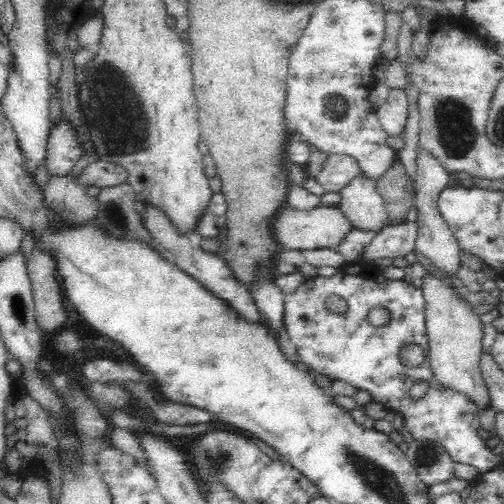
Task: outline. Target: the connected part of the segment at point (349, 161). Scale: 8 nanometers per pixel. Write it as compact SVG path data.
M340 153L331 154L321 170L314 179L323 186L324 192L340 193L340 190L344 190L350 181L362 173L354 157Z

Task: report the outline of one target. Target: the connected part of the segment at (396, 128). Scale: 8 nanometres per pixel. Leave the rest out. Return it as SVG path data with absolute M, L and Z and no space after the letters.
M389 86L389 95L380 106L375 106L377 116L386 133L402 134L408 117L408 98L406 91L398 86Z

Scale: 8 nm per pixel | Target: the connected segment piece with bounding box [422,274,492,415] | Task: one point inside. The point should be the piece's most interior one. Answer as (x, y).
(455, 344)

